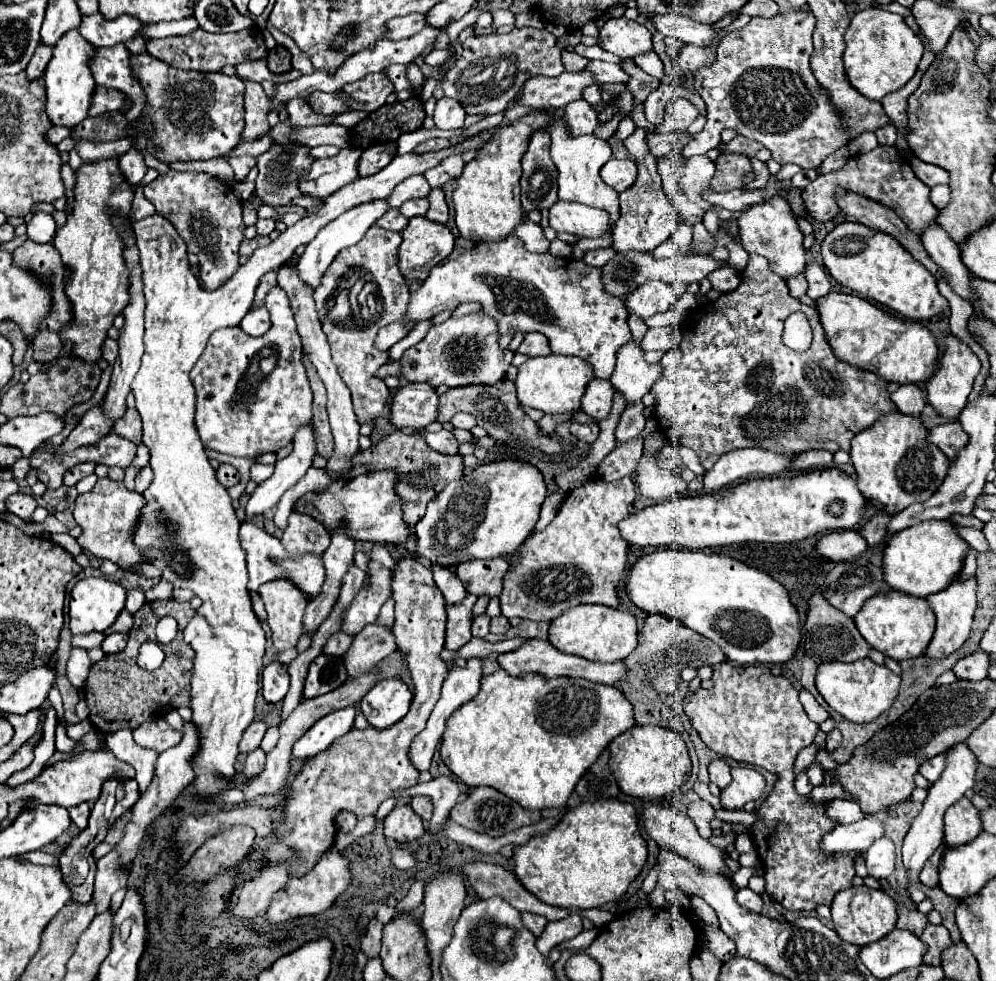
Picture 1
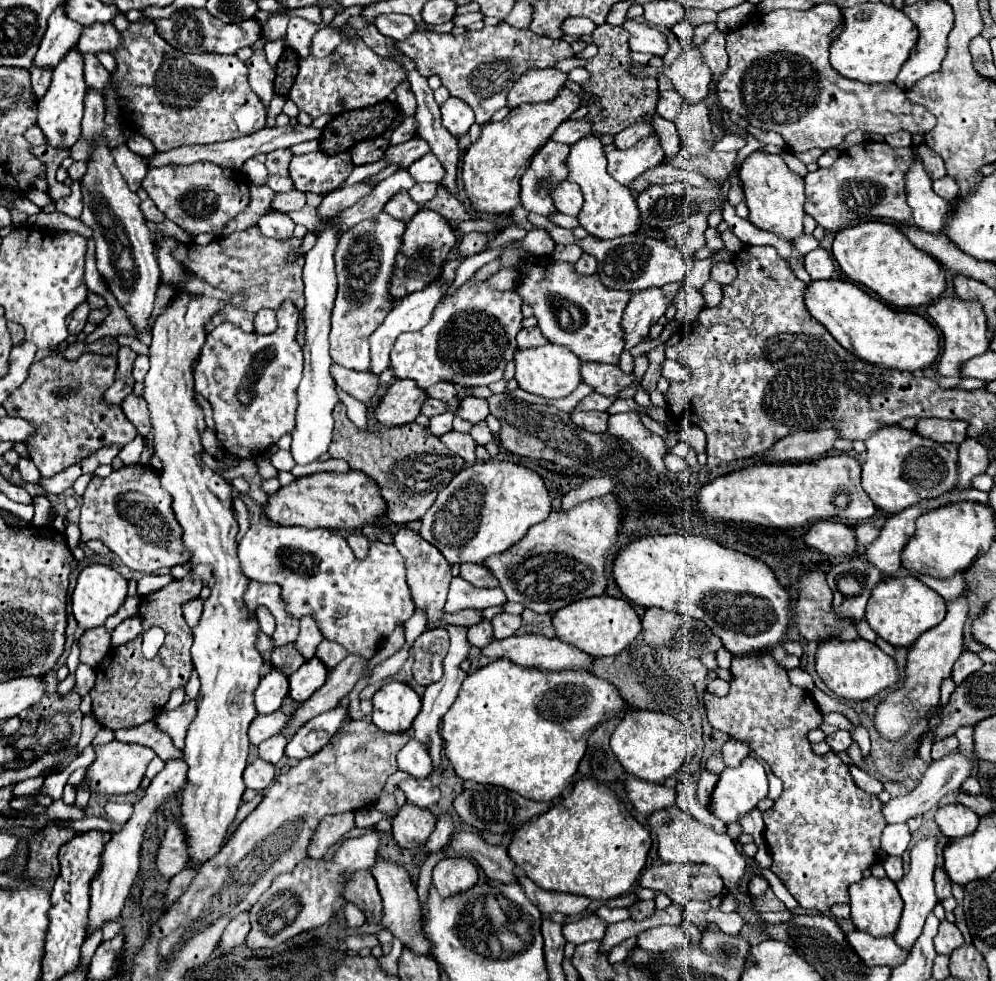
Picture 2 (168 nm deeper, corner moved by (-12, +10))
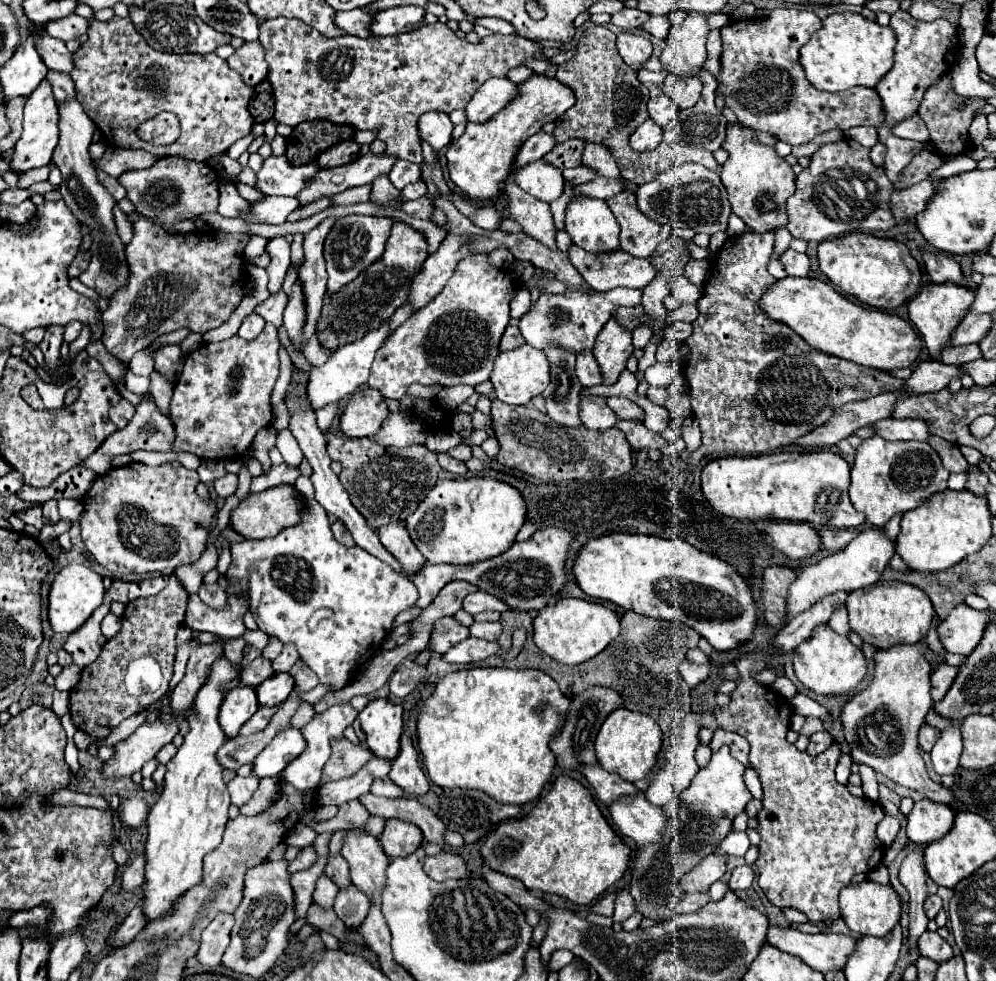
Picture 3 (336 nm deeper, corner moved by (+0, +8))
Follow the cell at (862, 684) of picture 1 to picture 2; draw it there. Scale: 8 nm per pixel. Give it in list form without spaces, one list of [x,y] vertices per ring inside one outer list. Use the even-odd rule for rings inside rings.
[[[861,638],[853,642],[827,640],[819,646],[815,660],[817,660],[817,674],[821,676],[825,686],[845,700],[855,700],[855,702],[871,700],[883,690],[897,688],[899,682],[897,662],[891,656],[887,656],[877,644]]]

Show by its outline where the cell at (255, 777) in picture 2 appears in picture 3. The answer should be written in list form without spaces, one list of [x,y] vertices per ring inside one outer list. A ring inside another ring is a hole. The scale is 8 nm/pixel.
[[[235,776],[227,784],[227,790],[229,790],[229,796],[231,796],[231,804],[237,806],[237,808],[241,808],[245,802],[249,802],[249,798],[253,796],[253,792],[257,790],[257,784],[259,784],[259,780],[255,776],[247,776],[247,778]]]

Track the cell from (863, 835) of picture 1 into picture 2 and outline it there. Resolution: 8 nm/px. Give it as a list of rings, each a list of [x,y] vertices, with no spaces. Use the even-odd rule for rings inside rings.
[[[953,752],[953,754],[949,754],[947,758],[941,758],[941,760],[935,760],[935,762],[929,766],[929,770],[925,772],[923,778],[921,778],[921,782],[919,782],[919,786],[917,786],[913,792],[909,792],[907,796],[891,798],[891,800],[883,806],[883,818],[885,818],[885,822],[887,822],[887,824],[907,822],[907,820],[913,818],[913,816],[925,814],[927,810],[935,808],[937,802],[941,800],[941,796],[945,796],[945,794],[961,788],[961,784],[969,778],[971,766],[973,766],[971,760],[965,758],[965,756],[961,756],[959,752]]]

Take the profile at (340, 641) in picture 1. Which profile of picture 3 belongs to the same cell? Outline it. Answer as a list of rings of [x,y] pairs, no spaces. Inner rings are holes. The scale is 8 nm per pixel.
[[[301,660],[293,664],[293,668],[289,670],[289,674],[293,676],[293,680],[295,680],[295,690],[299,690],[299,692],[313,690],[313,688],[319,684],[315,672],[311,672]]]

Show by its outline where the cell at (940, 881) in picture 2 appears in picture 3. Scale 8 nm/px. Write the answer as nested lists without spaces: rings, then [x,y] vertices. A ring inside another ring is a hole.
[[[931,894],[931,896],[925,900],[925,914],[927,914],[927,918],[933,920],[939,910],[941,910],[941,898],[939,898],[937,894]]]

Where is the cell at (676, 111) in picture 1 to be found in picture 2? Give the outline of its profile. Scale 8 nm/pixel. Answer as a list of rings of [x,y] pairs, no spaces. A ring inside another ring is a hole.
[[[697,46],[683,48],[679,60],[673,66],[663,68],[663,74],[671,78],[675,90],[685,98],[687,104],[701,102],[709,92],[711,70],[705,66]]]

